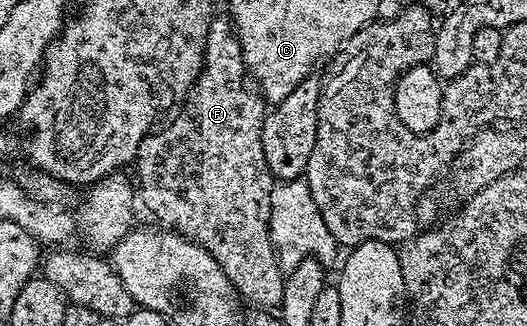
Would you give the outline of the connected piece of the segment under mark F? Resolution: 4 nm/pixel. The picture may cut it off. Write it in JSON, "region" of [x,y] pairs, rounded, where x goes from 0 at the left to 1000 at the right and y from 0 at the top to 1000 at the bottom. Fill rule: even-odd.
{"region":[[[427,49],[406,52],[393,98],[389,181],[359,291],[342,316],[313,390],[307,383],[292,396],[264,442],[256,488],[256,558],[264,574],[266,629],[269,620],[306,678],[300,684],[307,696],[326,699],[349,730],[361,730],[383,755],[416,810],[416,822],[423,822],[431,859],[438,859],[444,890],[467,929],[480,926],[472,933],[488,945],[526,945],[537,920],[545,853],[529,782],[510,733],[514,589],[522,549],[507,515],[507,479],[499,479],[505,347],[503,304],[469,236],[457,138],[440,64]]]}

